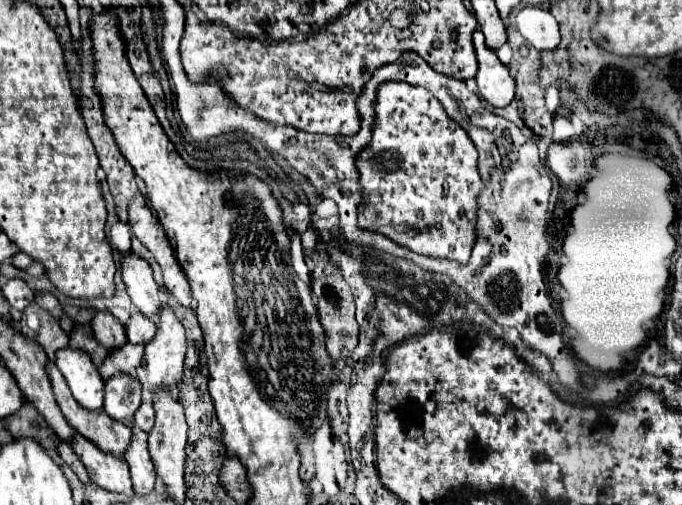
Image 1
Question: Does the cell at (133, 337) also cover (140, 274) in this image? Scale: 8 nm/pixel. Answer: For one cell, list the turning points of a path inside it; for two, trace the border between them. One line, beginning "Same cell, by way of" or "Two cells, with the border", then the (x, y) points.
Two cells, with the border (135, 311), (141, 312), (142, 316), (156, 320)

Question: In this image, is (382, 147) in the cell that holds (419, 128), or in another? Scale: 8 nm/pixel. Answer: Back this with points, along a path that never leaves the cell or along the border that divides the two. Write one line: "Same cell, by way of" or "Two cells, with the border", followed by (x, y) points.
Same cell, by way of (423, 136), (413, 142)

